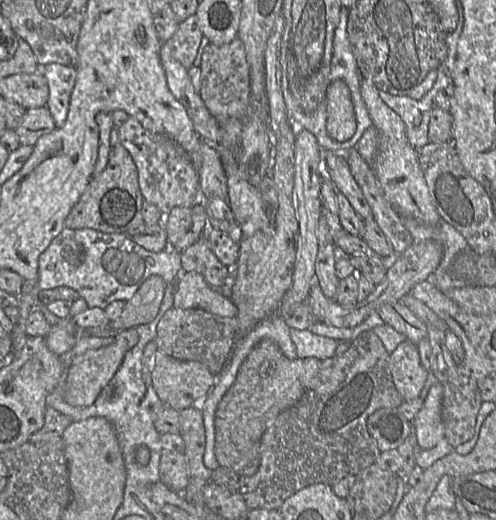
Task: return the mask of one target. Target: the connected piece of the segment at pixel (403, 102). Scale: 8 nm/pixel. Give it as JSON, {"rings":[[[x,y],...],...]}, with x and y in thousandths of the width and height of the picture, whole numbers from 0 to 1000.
{"rings":[[[869,171],[851,190],[837,192],[825,183],[792,183],[764,175],[764,187],[800,217],[819,242],[819,262],[833,287],[845,288],[863,277],[865,237],[883,171]]]}

